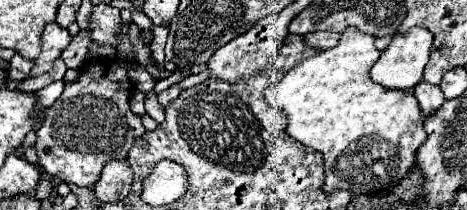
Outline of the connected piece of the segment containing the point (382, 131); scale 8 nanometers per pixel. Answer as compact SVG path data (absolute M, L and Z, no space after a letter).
M347 28L341 34L337 46L301 60L283 76L281 82L265 90L265 98L275 106L279 114L287 118L285 132L303 146L311 146L313 150L319 150L323 154L325 192L343 188L353 194L371 194L391 188L401 178L405 178L409 168L415 164L417 148L427 138L427 134L423 132L423 116L415 96L411 92L387 90L369 78L371 64L375 64L379 58L379 50L373 42L375 38L371 34L363 34L357 28Z

